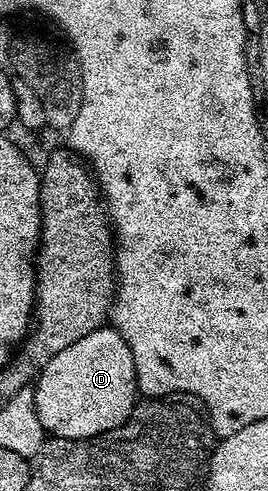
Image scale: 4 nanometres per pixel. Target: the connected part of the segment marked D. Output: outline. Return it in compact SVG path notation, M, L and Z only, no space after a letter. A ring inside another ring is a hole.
M99 327L91 334L86 334L84 338L79 338L79 342L71 342L67 350L55 354L55 358L51 358L51 362L47 362L47 366L37 375L31 394L35 398L37 421L45 427L50 437L82 440L115 430L125 423L139 400L135 362L131 350L127 342L123 342L116 328Z

